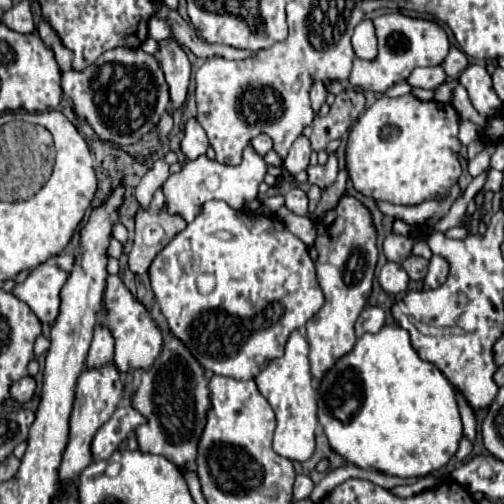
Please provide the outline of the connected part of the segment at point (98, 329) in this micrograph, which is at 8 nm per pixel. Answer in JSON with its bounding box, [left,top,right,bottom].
[87,324,113,368]

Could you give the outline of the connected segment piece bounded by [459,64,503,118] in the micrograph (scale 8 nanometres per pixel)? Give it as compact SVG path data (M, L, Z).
M471 64L467 66L461 76L459 76L459 82L465 86L469 98L471 98L471 104L475 106L475 110L489 118L493 114L499 112L499 108L503 106L503 102L499 100L499 96L495 94L493 90L493 84L491 84L491 76L487 74L485 66L481 64Z

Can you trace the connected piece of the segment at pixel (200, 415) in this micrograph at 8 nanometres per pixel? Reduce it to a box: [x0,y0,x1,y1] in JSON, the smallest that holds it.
[131,332,211,472]

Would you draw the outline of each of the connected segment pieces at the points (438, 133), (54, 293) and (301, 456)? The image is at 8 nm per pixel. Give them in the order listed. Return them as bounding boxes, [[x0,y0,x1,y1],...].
[[345,94,461,206],[13,264,67,324],[255,330,317,462]]

